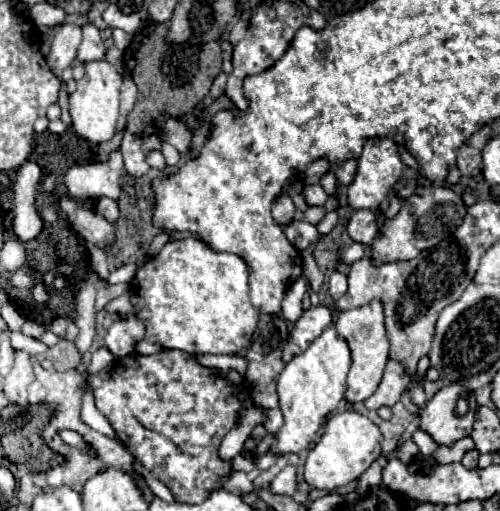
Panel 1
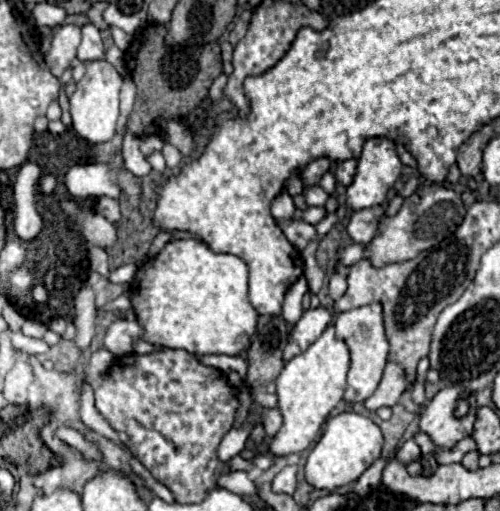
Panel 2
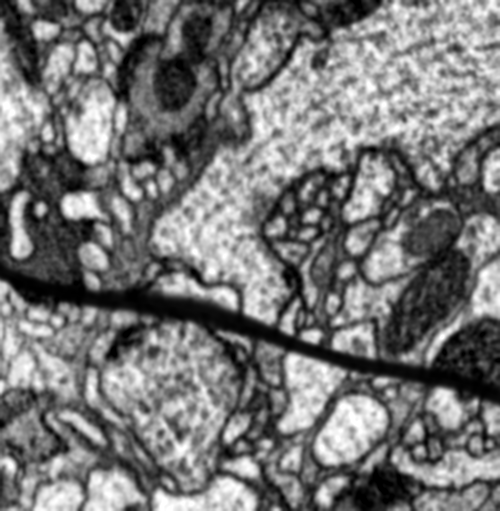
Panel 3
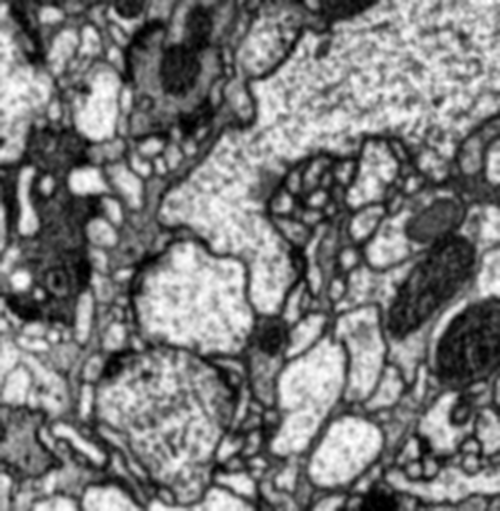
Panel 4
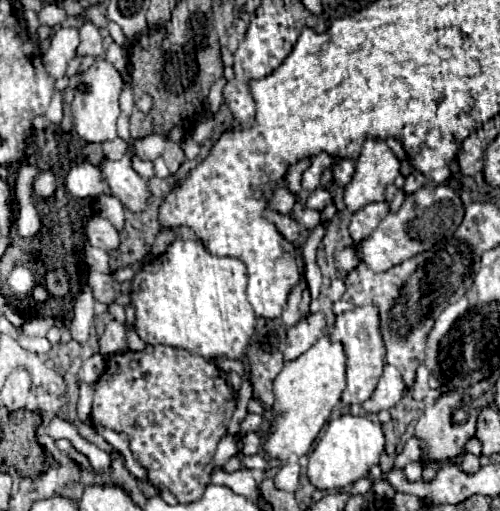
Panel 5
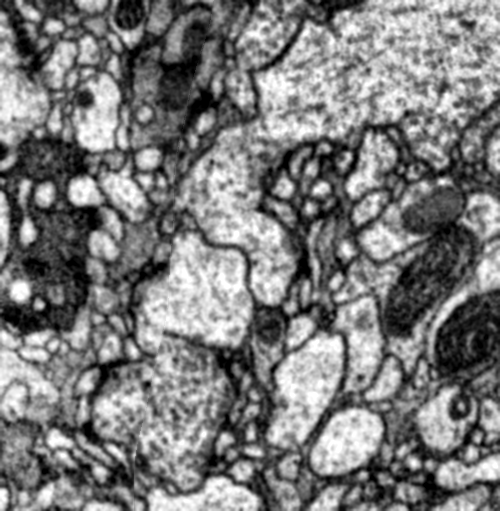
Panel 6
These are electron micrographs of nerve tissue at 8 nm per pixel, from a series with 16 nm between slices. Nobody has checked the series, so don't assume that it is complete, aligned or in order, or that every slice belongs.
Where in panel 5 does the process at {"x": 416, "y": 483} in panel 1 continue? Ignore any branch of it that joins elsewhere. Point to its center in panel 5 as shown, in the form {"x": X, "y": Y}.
{"x": 452, "y": 487}

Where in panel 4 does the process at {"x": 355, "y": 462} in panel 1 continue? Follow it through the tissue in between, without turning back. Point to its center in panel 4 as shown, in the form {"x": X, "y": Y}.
{"x": 351, "y": 444}

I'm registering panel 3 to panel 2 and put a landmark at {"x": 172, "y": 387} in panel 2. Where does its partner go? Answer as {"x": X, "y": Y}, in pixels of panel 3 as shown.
{"x": 179, "y": 364}

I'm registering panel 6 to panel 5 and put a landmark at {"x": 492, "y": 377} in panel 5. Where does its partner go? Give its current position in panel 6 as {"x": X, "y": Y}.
{"x": 493, "y": 366}

